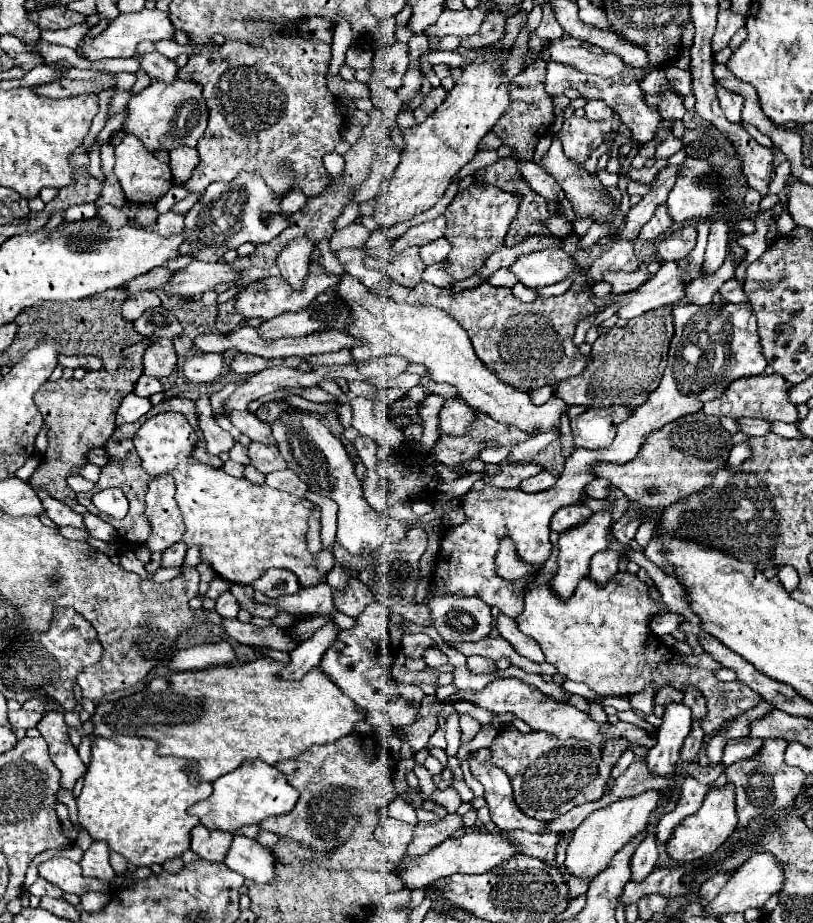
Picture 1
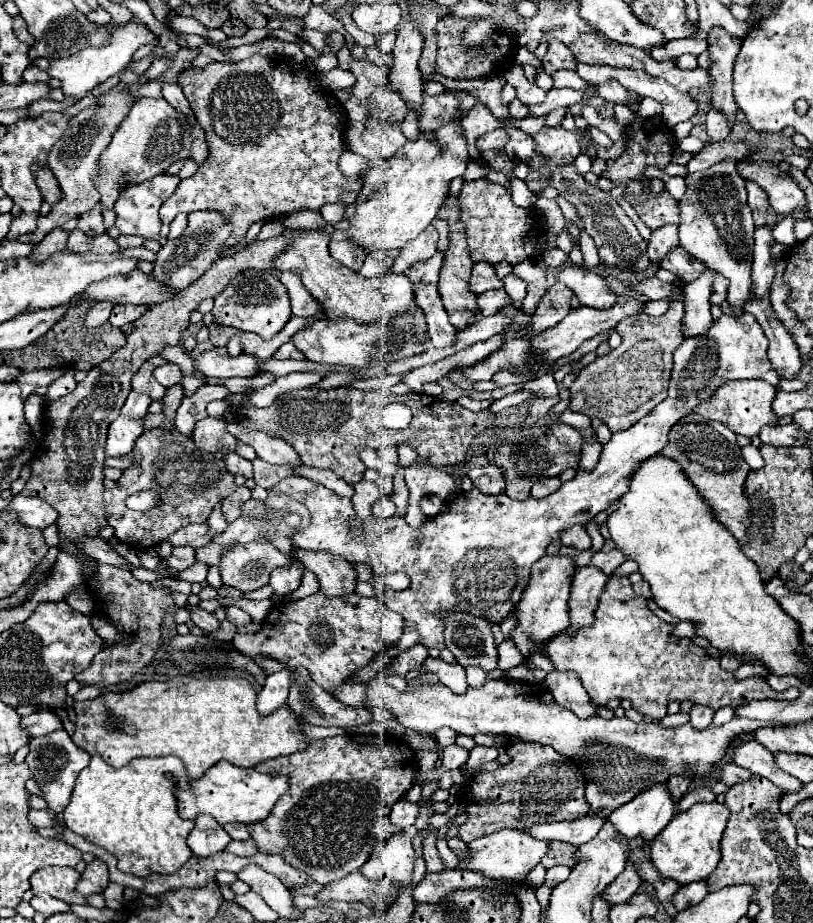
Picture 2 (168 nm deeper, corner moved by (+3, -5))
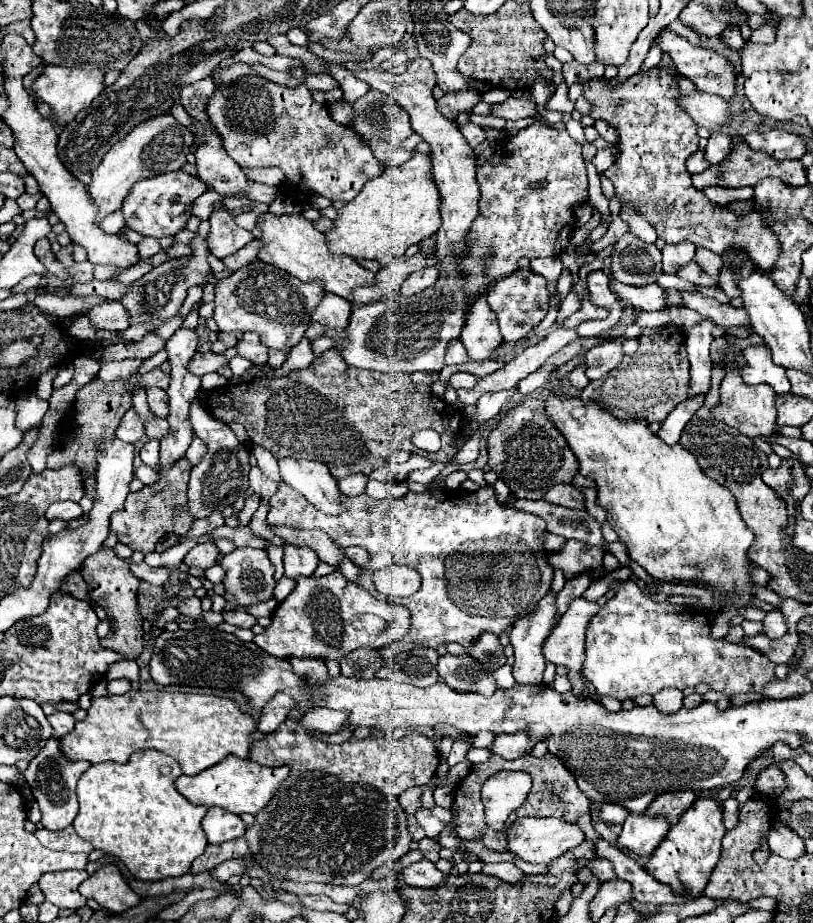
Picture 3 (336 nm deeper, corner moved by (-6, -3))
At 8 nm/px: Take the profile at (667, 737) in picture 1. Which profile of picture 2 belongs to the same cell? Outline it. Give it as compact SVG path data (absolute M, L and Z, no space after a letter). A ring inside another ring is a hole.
M653 784L649 790L635 796L611 812L609 820L625 838L641 838L651 842L675 816L675 804L667 792L667 784Z

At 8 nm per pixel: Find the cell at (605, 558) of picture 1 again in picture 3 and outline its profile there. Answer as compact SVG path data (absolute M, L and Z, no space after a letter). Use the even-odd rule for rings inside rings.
M582 596L574 598L572 604L568 606L566 614L560 618L556 630L552 630L552 638L548 638L548 642L544 642L544 658L548 658L548 662L552 664L562 664L568 668L568 680L572 684L572 694L578 698L586 698L588 696L588 688L582 682L582 666L584 666L584 644L586 644L586 628L592 622L592 618L600 612L598 602L590 602Z

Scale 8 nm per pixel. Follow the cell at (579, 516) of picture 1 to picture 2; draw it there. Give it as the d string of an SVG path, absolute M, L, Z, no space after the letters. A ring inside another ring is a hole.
M573 526L561 534L561 544L571 546L575 550L589 550L591 548L591 538L583 526Z

